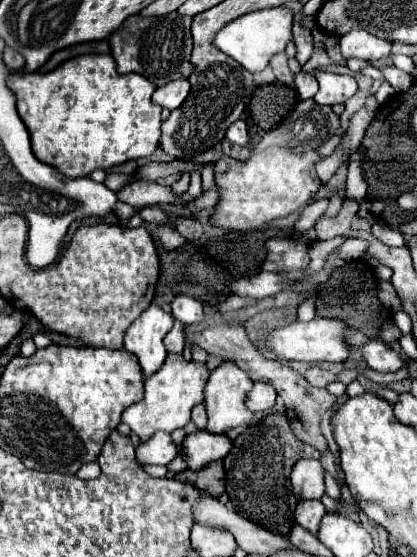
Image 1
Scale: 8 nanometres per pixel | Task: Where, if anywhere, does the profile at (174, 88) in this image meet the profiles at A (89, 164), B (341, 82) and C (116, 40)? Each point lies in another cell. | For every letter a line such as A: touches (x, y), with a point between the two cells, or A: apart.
A: touches (154, 102)
B: apart
C: touches (171, 81)

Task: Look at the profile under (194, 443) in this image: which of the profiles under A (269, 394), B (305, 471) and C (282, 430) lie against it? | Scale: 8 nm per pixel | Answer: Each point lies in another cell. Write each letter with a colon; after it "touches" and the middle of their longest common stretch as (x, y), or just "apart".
A: apart
B: apart
C: touches (228, 452)

